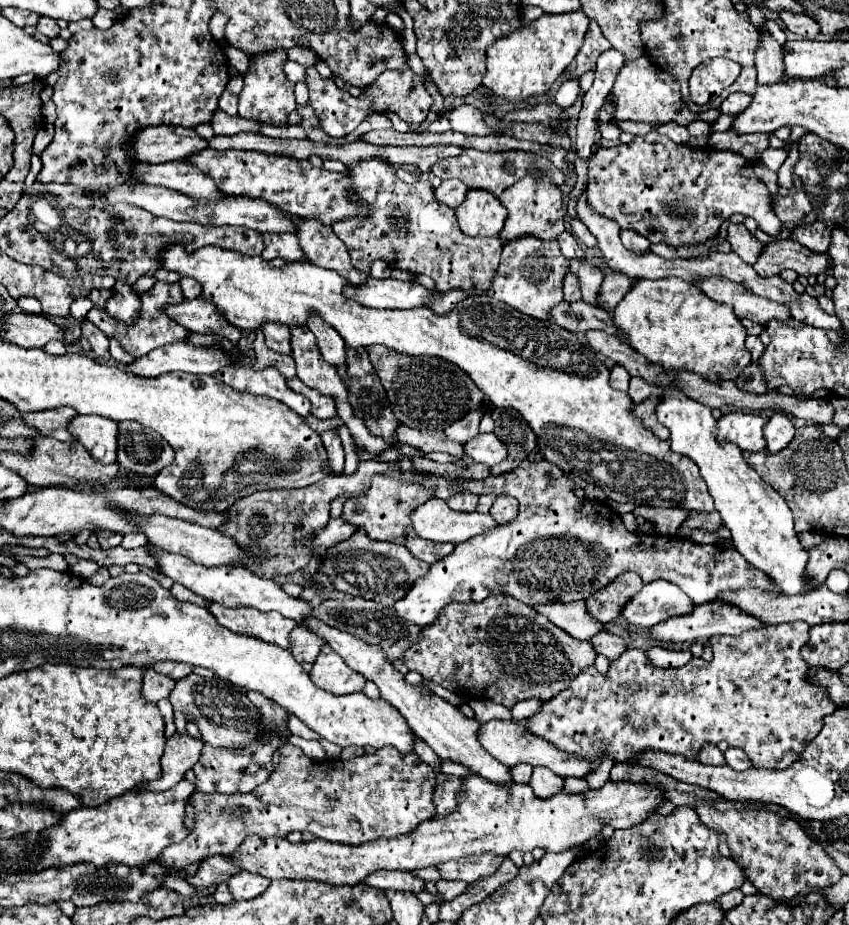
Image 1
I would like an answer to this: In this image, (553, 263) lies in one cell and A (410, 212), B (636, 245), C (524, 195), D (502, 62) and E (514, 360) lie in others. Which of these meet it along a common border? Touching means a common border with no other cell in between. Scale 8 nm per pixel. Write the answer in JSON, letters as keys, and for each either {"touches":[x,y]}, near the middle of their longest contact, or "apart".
{"A":{"touches":[496,269]},"B":"apart","C":{"touches":[530,236]},"D":"apart","E":{"touches":[516,309]}}

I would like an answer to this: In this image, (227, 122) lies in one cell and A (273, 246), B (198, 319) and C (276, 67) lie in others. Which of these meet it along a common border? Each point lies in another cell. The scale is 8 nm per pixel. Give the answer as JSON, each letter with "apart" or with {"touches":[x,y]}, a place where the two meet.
{"A":"apart","B":"apart","C":{"touches":[248,118]}}

